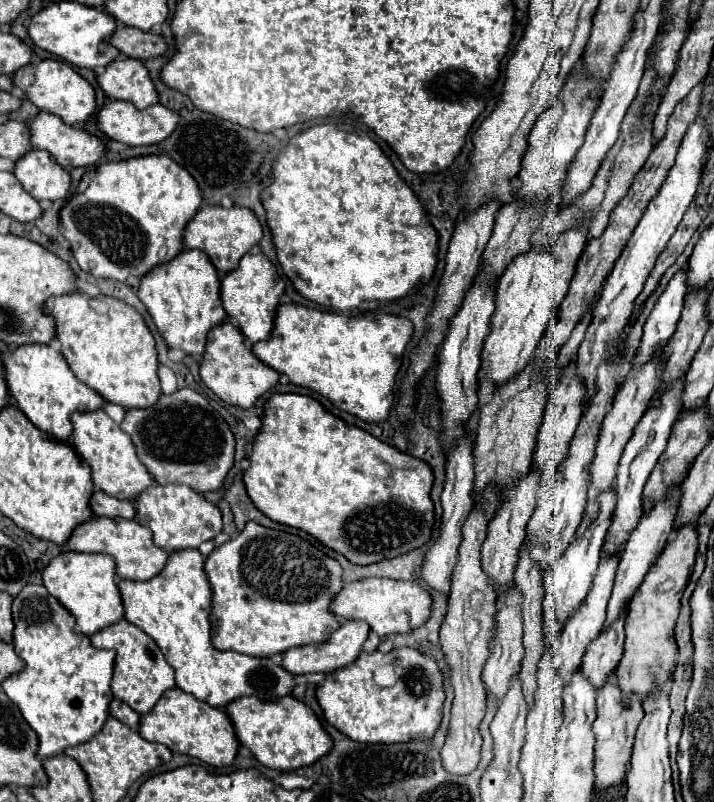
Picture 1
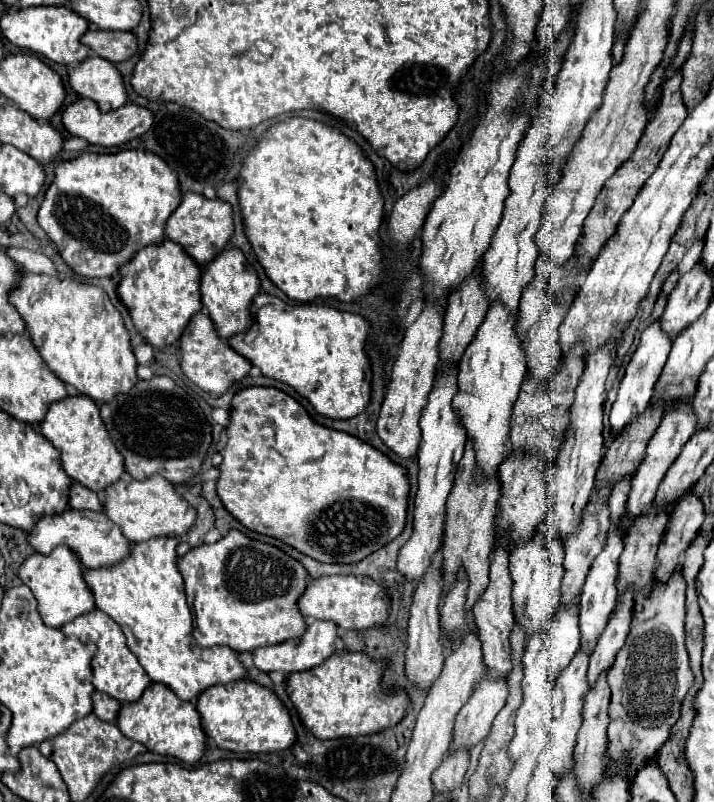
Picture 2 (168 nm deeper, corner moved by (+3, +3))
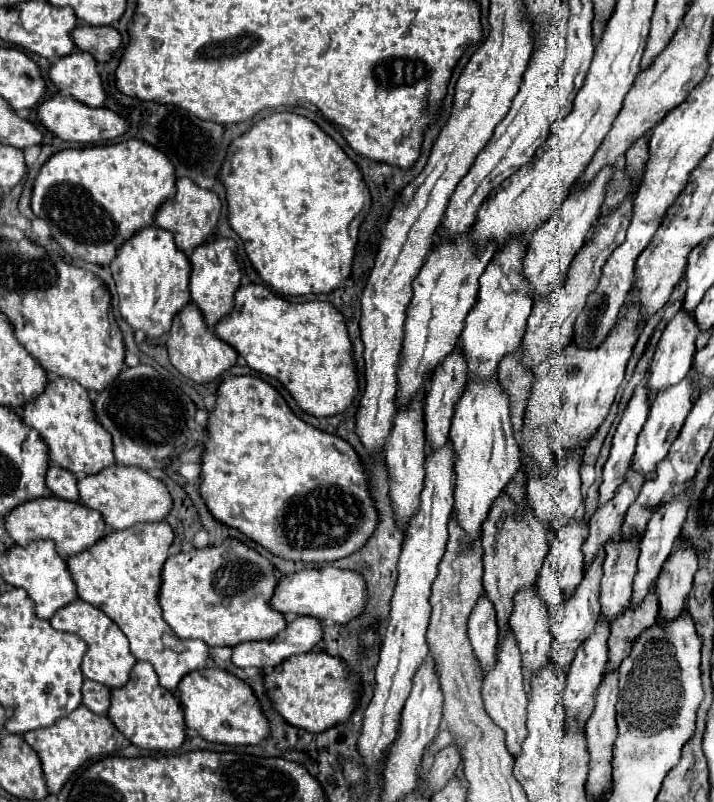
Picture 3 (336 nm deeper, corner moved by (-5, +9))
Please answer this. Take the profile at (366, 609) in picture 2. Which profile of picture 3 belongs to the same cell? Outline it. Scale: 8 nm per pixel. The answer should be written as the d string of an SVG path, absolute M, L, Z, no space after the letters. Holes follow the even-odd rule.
M323 567L323 569L303 569L299 573L293 575L281 575L279 579L279 587L271 599L271 605L285 613L285 615L309 615L315 617L319 621L335 621L335 623L349 623L353 619L357 619L367 605L367 583L363 579L363 575L359 571L349 571L349 569L339 569L339 567Z

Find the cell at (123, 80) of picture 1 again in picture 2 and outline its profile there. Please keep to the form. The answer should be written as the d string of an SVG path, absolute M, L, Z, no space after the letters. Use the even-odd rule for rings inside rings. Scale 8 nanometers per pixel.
M89 55L69 71L69 85L79 97L87 97L99 105L99 111L119 109L127 103L127 93L119 71L113 63Z

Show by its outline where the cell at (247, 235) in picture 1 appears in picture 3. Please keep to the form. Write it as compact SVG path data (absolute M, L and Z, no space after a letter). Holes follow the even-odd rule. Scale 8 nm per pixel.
M181 177L181 179L177 179L177 195L175 195L175 199L163 203L163 207L157 211L155 223L157 223L157 227L171 231L175 235L177 247L183 249L187 255L191 255L199 245L203 245L207 241L207 237L215 235L219 215L221 215L221 199L219 199L219 195L215 191L201 189L199 185L195 185L187 177Z

